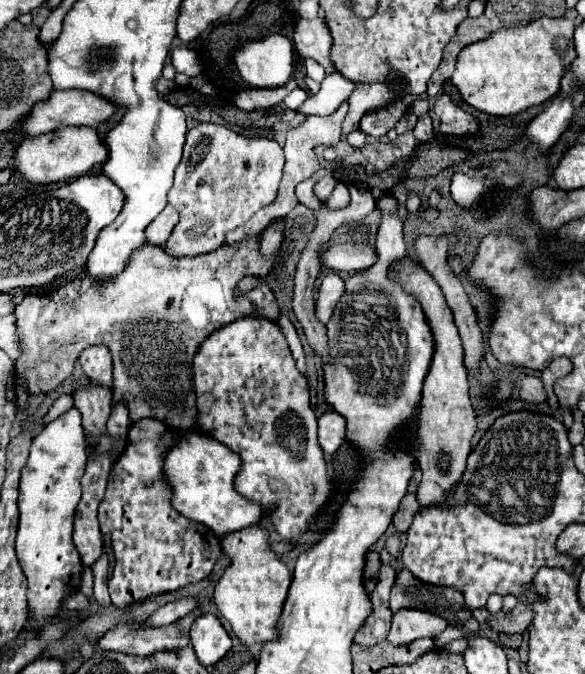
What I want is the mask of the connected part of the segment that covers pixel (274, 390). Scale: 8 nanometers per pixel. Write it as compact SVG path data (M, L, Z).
M249 315L213 331L195 353L193 385L197 395L197 425L241 457L235 491L261 505L263 515L273 523L283 539L303 535L315 513L331 497L333 481L327 473L327 461L317 441L317 417L311 409L307 379L295 367L287 339L277 323L267 317Z

